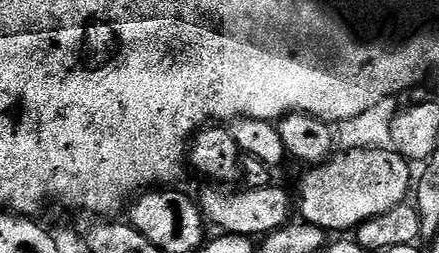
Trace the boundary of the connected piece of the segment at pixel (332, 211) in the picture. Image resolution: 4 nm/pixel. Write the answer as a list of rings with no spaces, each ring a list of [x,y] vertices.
[[[386,147],[339,150],[325,162],[307,166],[303,170],[306,172],[298,183],[298,191],[296,190],[297,214],[305,222],[316,225],[322,233],[342,231],[360,216],[361,221],[372,221],[375,214],[373,210],[361,213],[364,203],[392,196],[394,187],[390,184],[390,175],[400,174],[402,165],[404,159]]]

